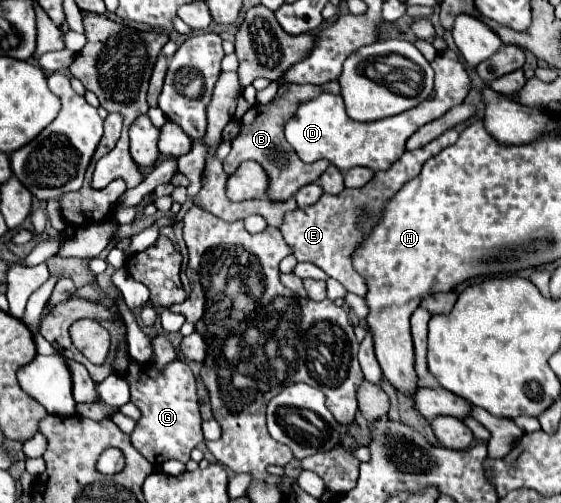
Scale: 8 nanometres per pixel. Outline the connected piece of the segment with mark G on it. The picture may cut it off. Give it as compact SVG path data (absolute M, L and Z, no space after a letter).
M119 342L117 356L113 360L115 372L129 382L131 402L141 410L141 418L131 432L131 444L155 466L159 468L165 460L175 458L181 462L189 462L191 450L203 442L201 432L201 416L197 404L197 386L195 376L189 370L187 362L175 360L165 364L163 370L155 370L155 366L139 364L131 358L127 350L127 342Z

